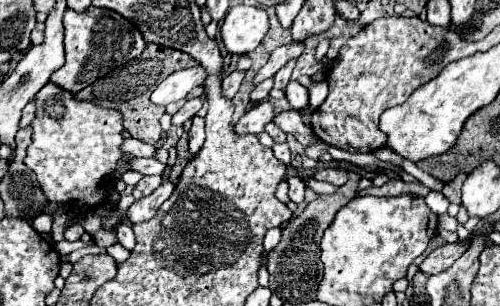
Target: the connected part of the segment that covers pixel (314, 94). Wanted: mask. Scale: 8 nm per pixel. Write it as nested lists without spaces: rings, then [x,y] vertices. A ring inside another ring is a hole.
[[[313,80],[313,82],[309,82],[307,90],[309,90],[309,106],[317,108],[325,102],[325,98],[329,94],[329,84],[327,84],[327,80],[321,80],[321,82]]]

